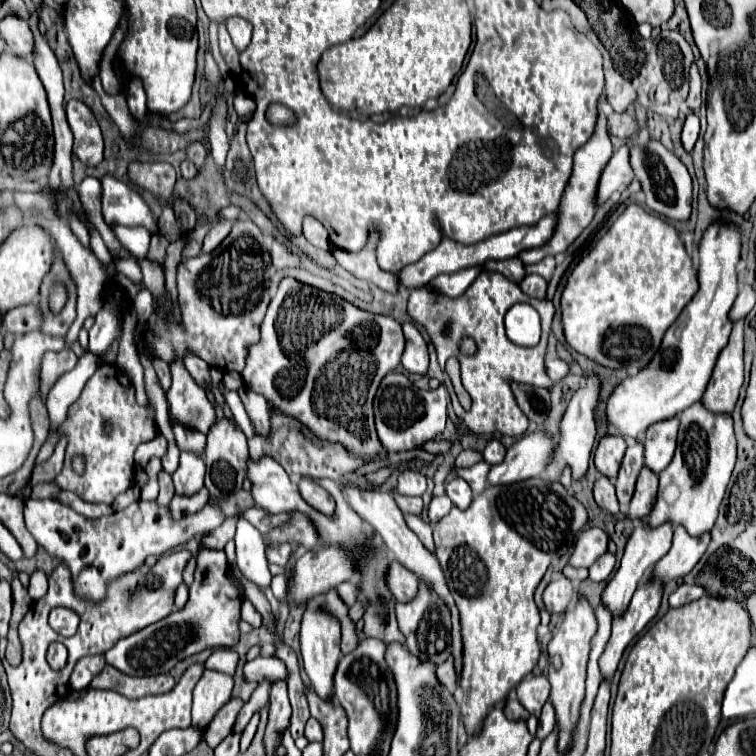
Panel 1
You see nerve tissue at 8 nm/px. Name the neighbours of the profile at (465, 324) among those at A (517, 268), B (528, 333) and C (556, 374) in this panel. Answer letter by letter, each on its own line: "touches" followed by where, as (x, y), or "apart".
A: touches (501, 273)
B: touches (539, 324)
C: touches (546, 371)

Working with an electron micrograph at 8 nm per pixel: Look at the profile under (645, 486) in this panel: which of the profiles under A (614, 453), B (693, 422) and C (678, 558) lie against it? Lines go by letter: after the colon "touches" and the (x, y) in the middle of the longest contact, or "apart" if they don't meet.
A: apart
B: touches (655, 499)
C: apart

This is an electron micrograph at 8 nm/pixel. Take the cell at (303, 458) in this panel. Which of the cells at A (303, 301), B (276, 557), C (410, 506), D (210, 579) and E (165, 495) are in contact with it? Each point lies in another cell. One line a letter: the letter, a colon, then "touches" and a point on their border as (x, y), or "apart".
A: touches (315, 435)
B: apart
C: apart
D: apart
E: apart

